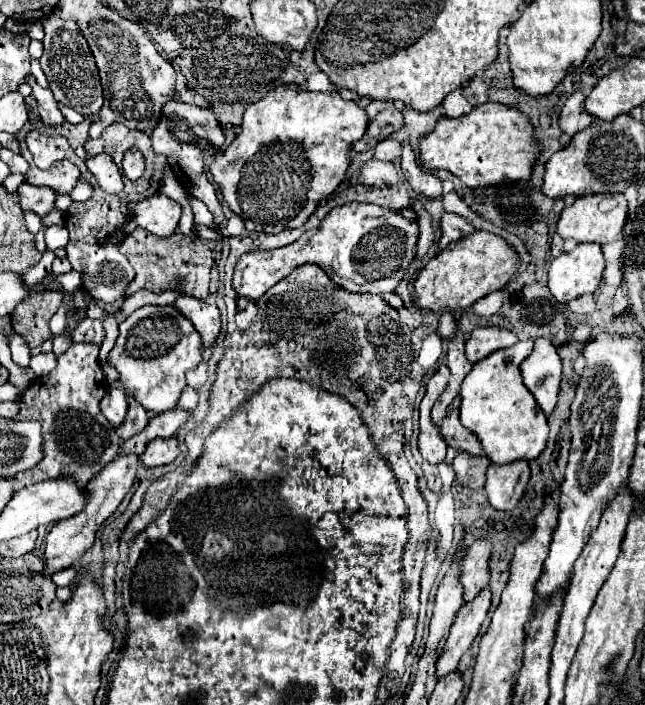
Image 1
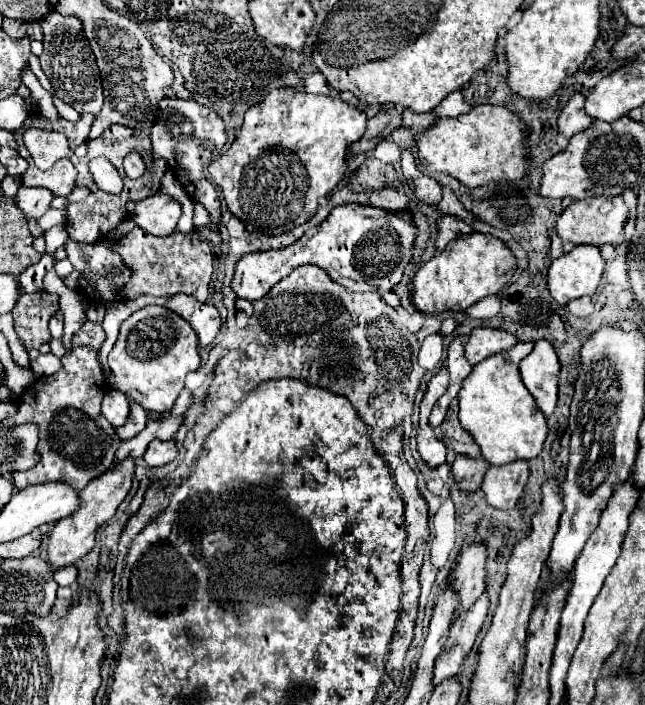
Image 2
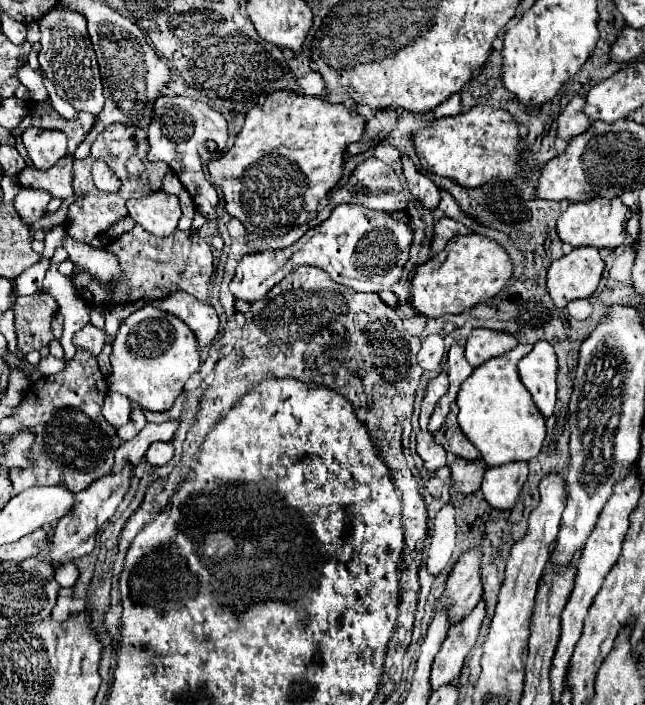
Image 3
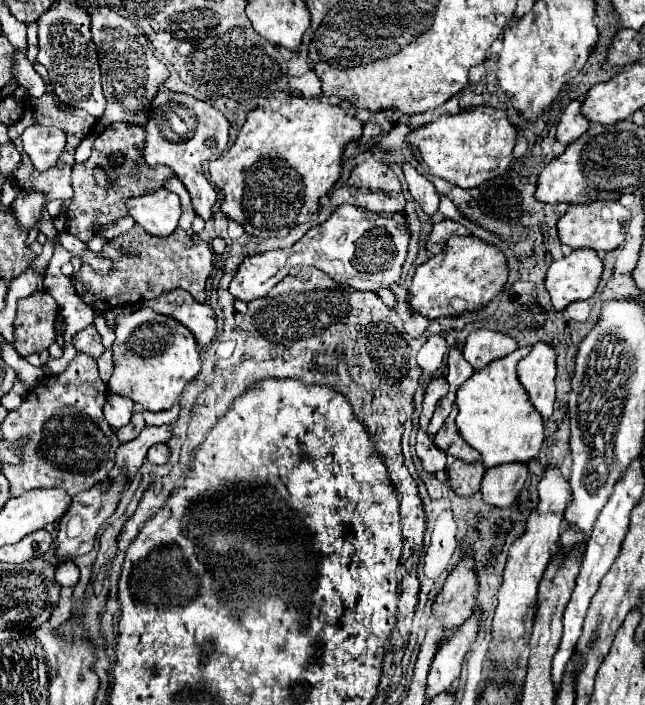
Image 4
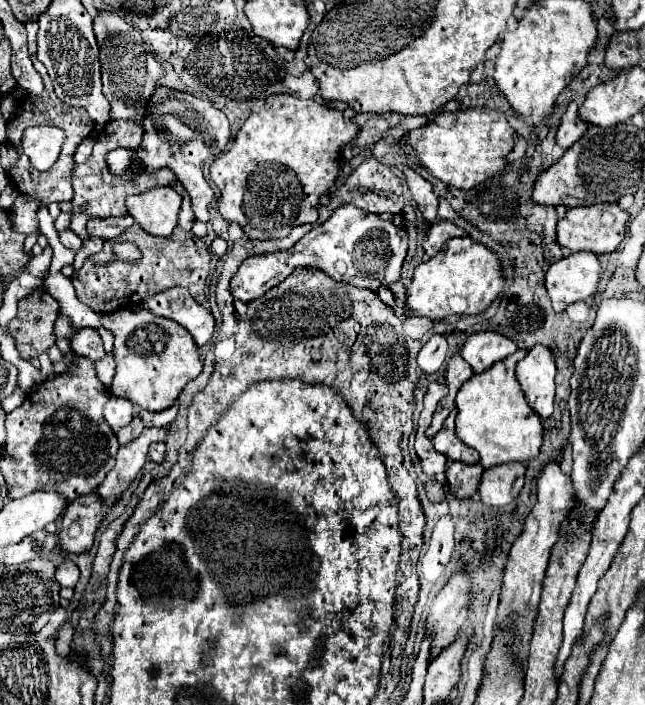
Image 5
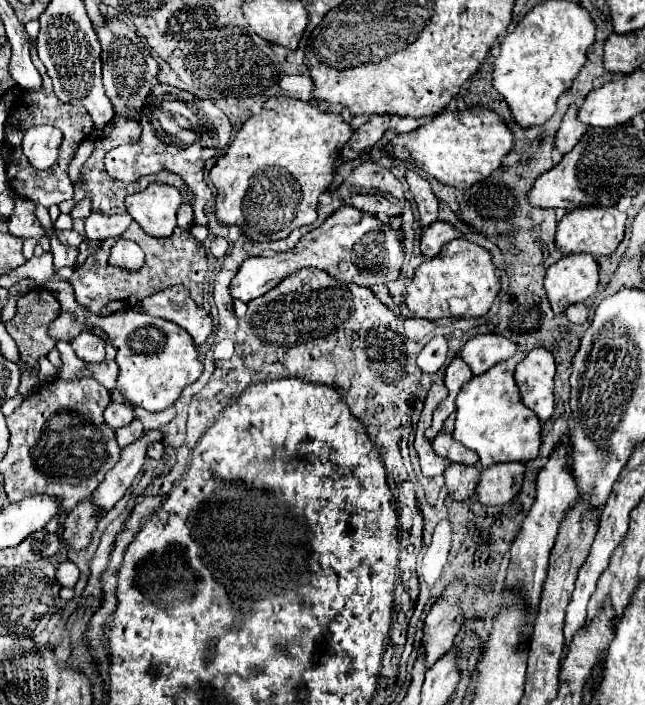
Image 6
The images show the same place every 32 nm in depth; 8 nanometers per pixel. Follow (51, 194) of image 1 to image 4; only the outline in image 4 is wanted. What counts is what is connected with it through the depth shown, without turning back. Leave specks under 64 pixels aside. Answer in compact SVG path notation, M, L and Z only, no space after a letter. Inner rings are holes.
M22 190L12 204L16 218L20 220L20 228L30 230L39 221L39 214L46 207L48 201L46 194L42 194L42 192Z

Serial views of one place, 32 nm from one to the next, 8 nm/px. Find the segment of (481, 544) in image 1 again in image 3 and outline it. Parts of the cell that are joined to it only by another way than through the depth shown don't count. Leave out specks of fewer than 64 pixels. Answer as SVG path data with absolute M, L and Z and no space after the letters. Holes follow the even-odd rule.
M468 548L448 576L442 596L452 596L452 624L462 620L482 596L482 550Z

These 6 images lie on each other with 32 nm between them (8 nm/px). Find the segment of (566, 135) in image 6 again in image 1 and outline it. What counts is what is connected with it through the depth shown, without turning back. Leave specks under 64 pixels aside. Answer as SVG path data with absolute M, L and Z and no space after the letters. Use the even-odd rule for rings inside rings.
M580 90L568 96L568 100L560 112L562 132L576 134L576 132L580 132L592 124L592 116L588 116L588 112L584 108L584 100L586 100L586 96Z

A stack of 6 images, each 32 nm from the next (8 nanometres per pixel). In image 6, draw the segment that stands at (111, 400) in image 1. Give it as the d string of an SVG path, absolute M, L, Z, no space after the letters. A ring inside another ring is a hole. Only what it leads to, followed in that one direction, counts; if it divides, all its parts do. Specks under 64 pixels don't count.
M110 402L104 410L104 420L108 426L112 426L114 430L128 426L128 422L134 420L134 408L128 402Z

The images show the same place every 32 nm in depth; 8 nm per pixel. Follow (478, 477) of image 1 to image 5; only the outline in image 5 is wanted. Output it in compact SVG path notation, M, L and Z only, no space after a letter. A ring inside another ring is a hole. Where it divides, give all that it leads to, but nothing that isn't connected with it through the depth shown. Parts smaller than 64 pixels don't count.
M452 462L446 470L446 480L448 480L450 492L458 498L474 496L478 492L478 486L480 486L482 472L484 472L484 468L480 464Z

